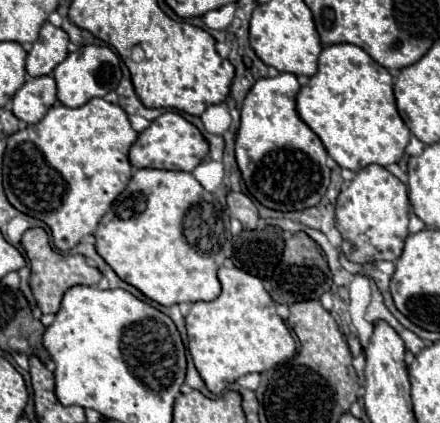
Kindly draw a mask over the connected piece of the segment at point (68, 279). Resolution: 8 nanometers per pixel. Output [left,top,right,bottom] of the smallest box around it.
[21,228,101,314]

